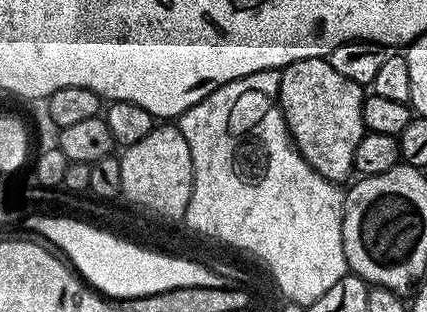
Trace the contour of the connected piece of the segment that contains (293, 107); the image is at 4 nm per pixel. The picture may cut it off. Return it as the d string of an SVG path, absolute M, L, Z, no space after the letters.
M328 57L299 60L281 70L276 100L285 117L289 137L293 139L293 144L303 160L307 160L307 164L311 164L311 168L315 168L315 172L319 172L319 176L323 176L328 182L344 183L344 178L354 173L355 148L359 148L359 140L363 140L367 133L363 124L365 95L366 91L359 84L355 84L355 80L347 80L347 76L331 68Z

